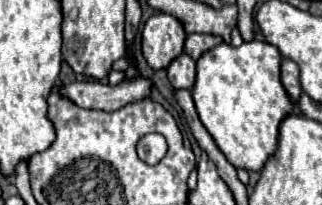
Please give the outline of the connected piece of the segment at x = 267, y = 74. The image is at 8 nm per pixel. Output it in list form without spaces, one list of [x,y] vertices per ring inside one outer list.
[[[256,40],[244,42],[240,48],[222,42],[196,62],[192,98],[198,116],[234,168],[260,172],[278,148],[280,122],[290,114],[302,114],[280,80],[280,62],[282,56],[276,46]]]

